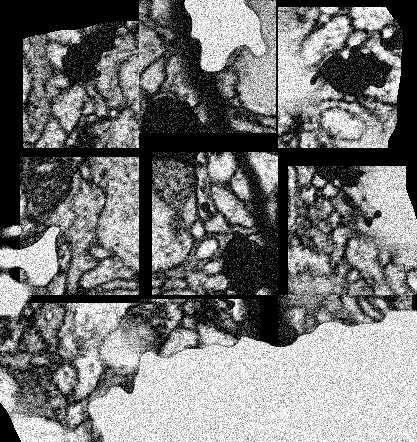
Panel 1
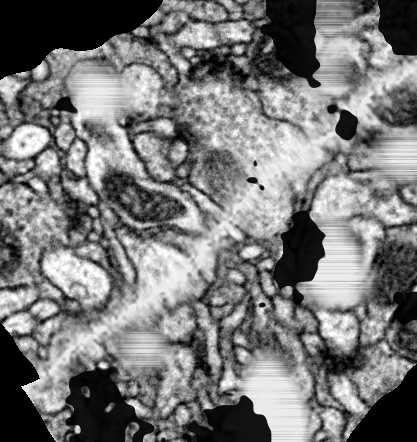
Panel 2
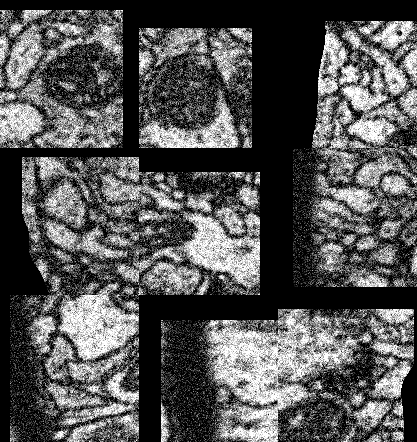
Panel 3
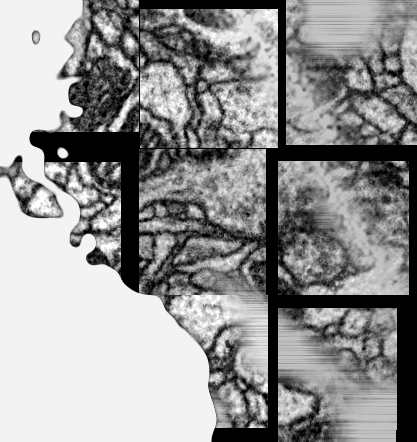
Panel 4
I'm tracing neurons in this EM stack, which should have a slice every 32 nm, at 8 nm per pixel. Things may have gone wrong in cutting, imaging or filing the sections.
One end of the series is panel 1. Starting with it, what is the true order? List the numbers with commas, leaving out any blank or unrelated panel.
1, 2, 3, 4

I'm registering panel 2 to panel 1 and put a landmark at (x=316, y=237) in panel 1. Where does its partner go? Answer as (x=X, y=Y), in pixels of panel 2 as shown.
(x=145, y=384)

